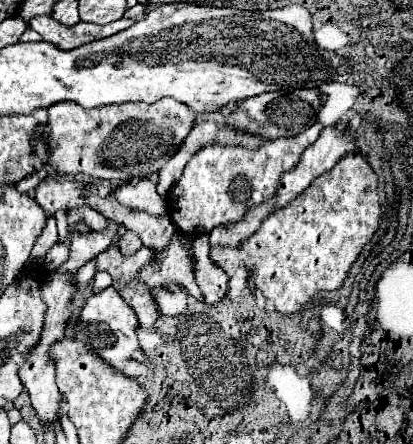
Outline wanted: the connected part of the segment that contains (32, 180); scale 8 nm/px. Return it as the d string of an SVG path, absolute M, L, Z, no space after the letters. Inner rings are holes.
M41 168L41 170L37 170L37 172L31 172L31 174L27 174L17 186L19 186L19 190L23 190L23 192L27 192L29 188L35 188L39 182L41 182L41 178L45 178L47 176L47 170L45 168Z

